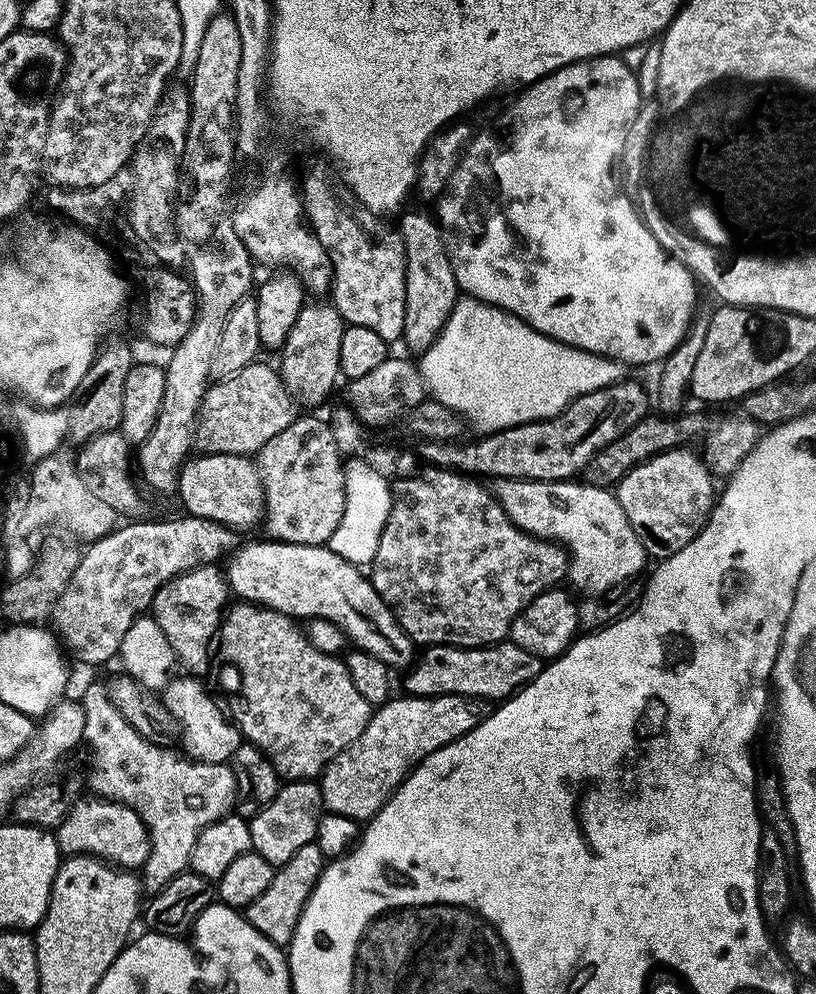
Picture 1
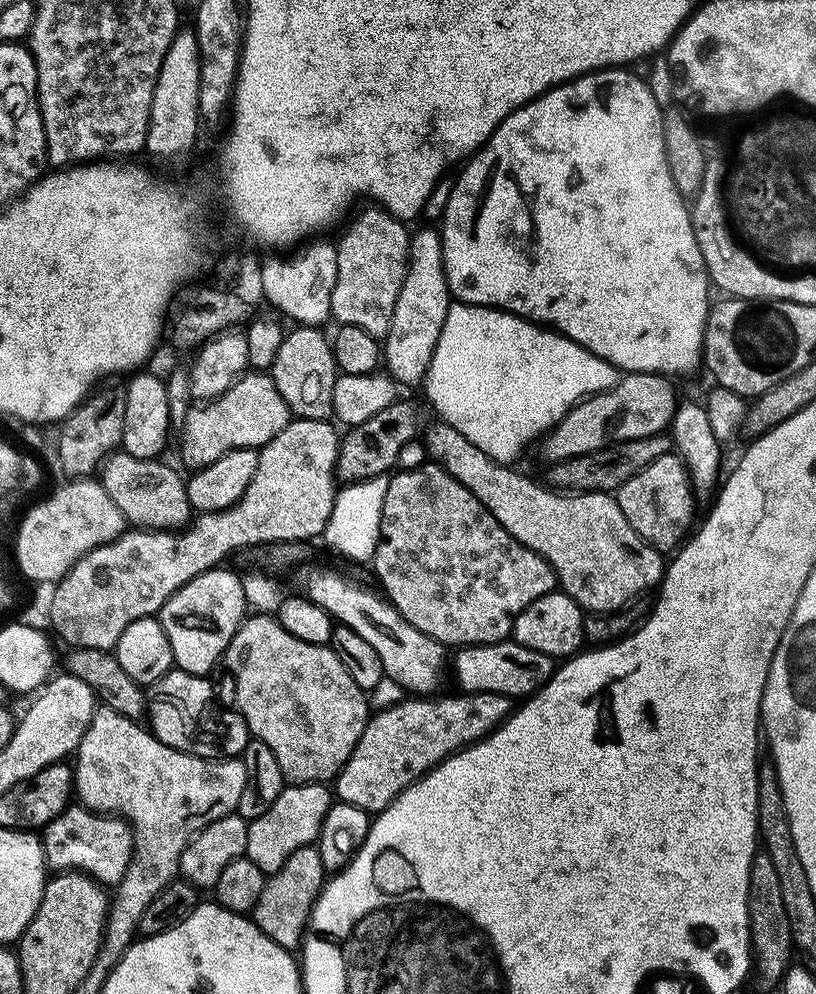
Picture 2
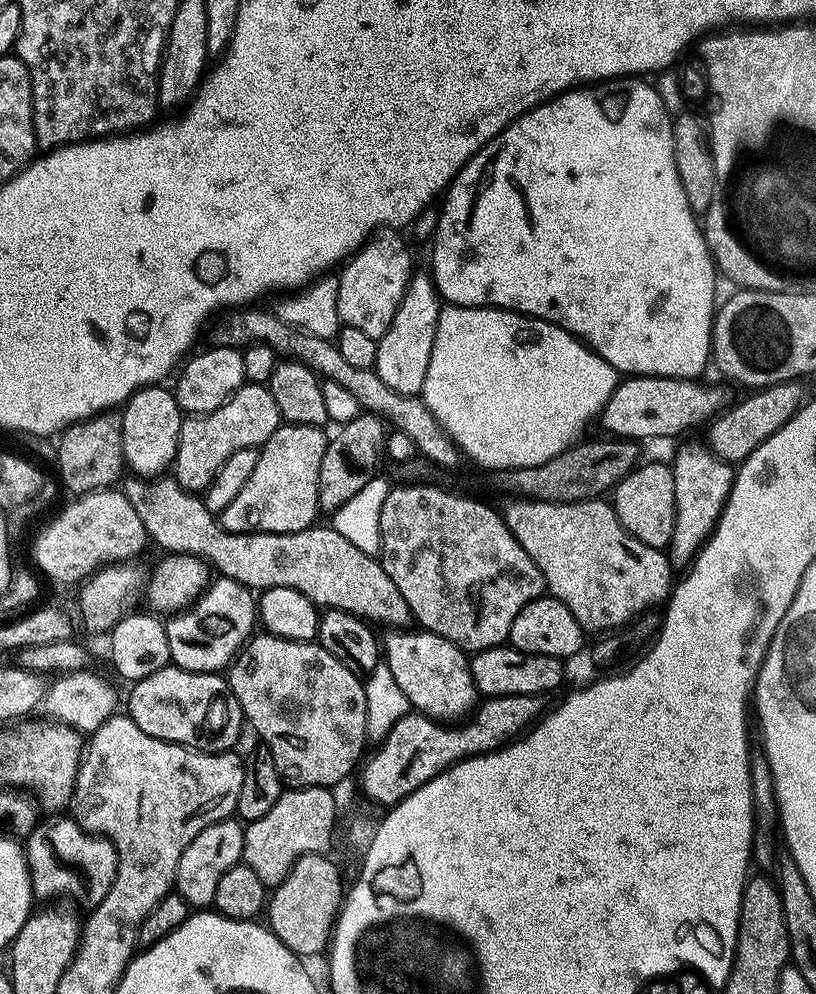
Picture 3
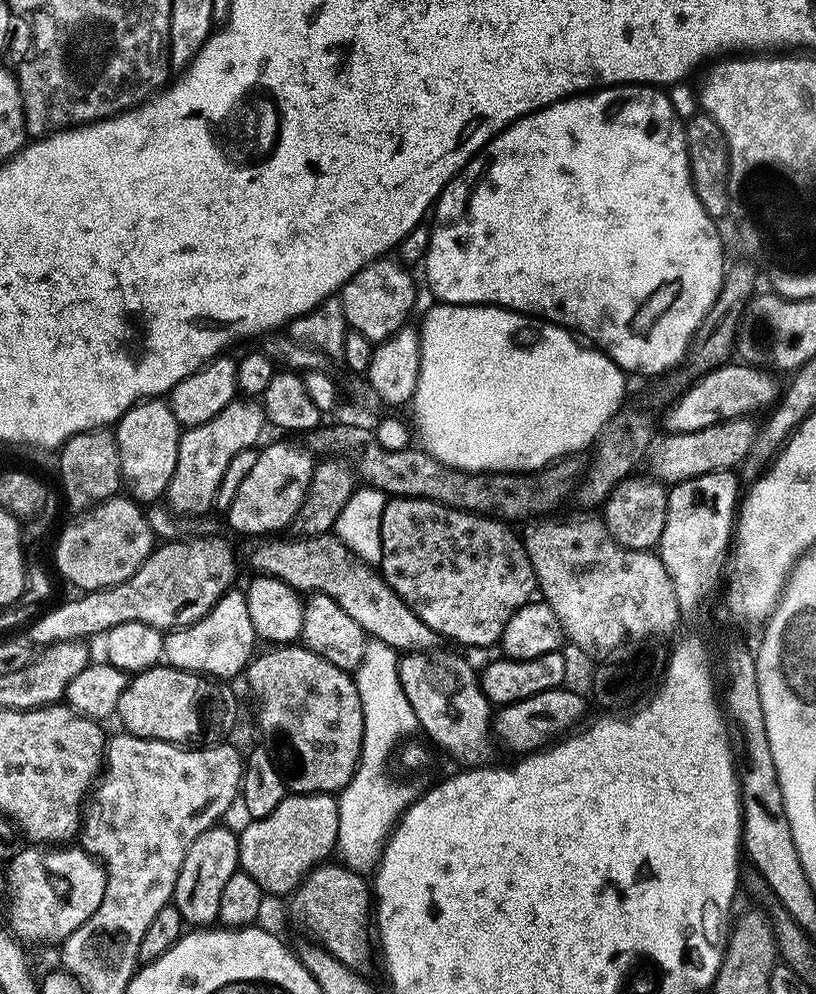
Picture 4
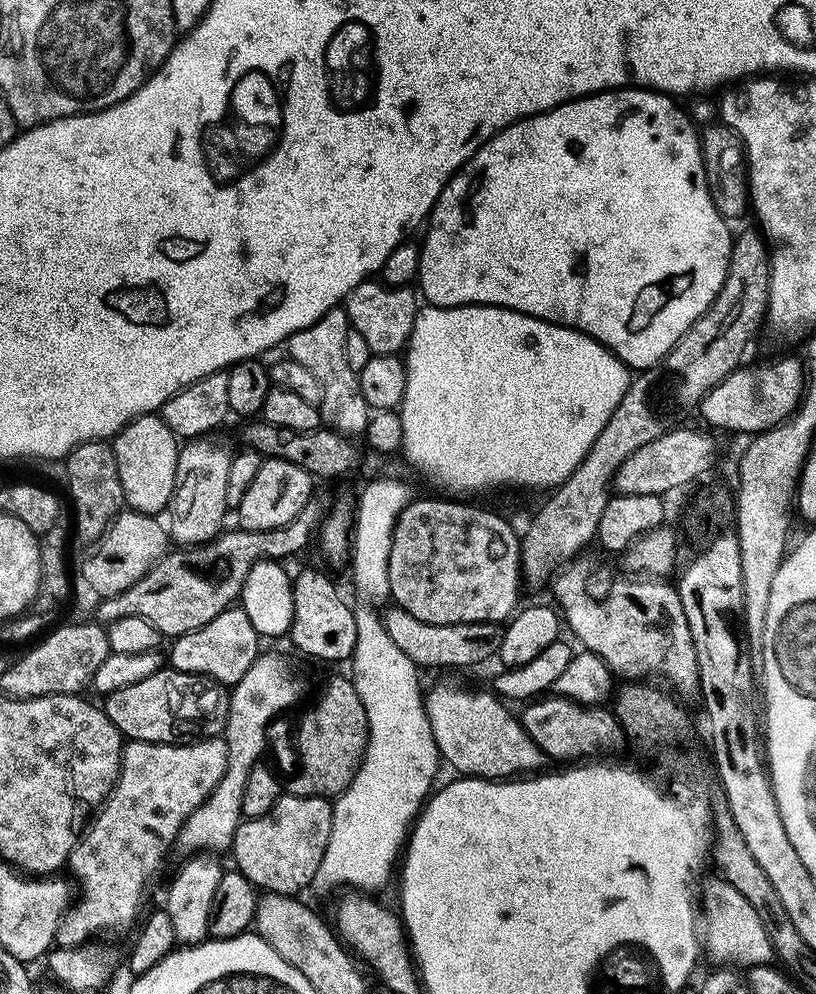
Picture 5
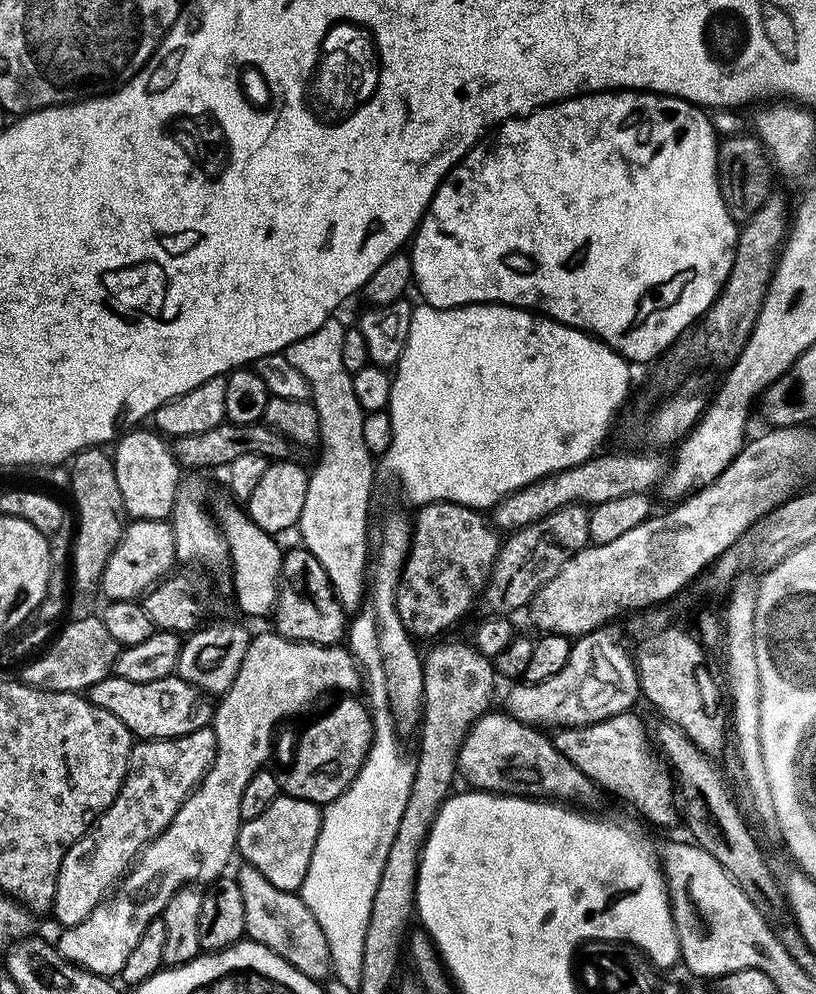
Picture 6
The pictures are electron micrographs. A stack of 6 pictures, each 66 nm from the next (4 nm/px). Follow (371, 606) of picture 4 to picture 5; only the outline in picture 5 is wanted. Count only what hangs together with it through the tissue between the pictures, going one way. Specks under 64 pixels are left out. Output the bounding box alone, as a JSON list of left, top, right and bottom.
[382,606,504,670]

